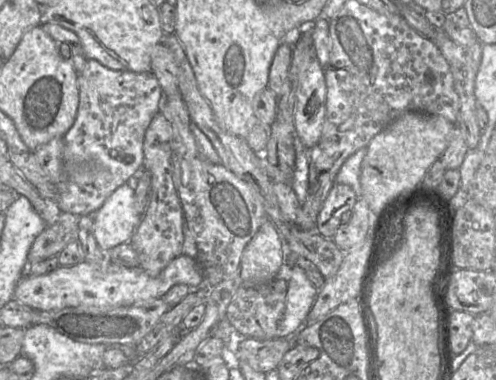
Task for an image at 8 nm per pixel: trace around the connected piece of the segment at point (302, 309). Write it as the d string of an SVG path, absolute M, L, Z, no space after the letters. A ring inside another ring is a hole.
M298 266L292 267L287 285L285 311L277 328L277 337L296 335L294 333L305 324L318 293L304 270Z

